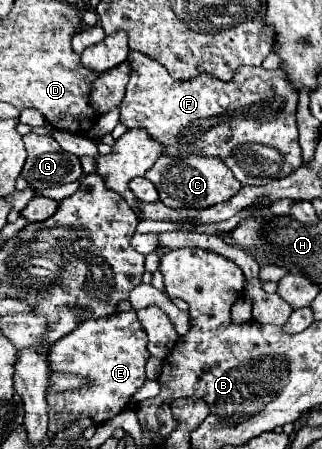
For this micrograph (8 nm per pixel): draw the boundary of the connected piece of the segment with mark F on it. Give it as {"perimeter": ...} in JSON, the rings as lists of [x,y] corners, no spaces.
{"perimeter":[[[131,51],[131,77],[127,83],[127,93],[121,107],[121,123],[129,129],[143,127],[149,135],[157,137],[165,143],[165,153],[169,155],[213,155],[221,157],[225,165],[233,171],[235,179],[241,185],[265,185],[273,179],[283,179],[291,175],[297,167],[301,167],[301,147],[297,141],[297,89],[293,83],[285,79],[285,71],[281,69],[263,69],[263,67],[241,67],[233,77],[243,77],[241,81],[219,81],[209,75],[199,75],[189,83],[175,81],[165,67],[157,61],[147,59],[145,55]]]}

